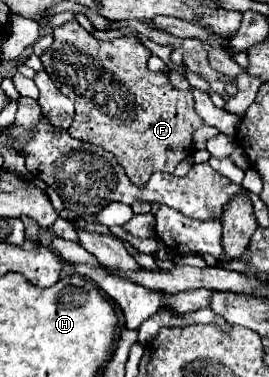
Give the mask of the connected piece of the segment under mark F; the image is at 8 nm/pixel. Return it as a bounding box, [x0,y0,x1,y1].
[41,20,203,186]

